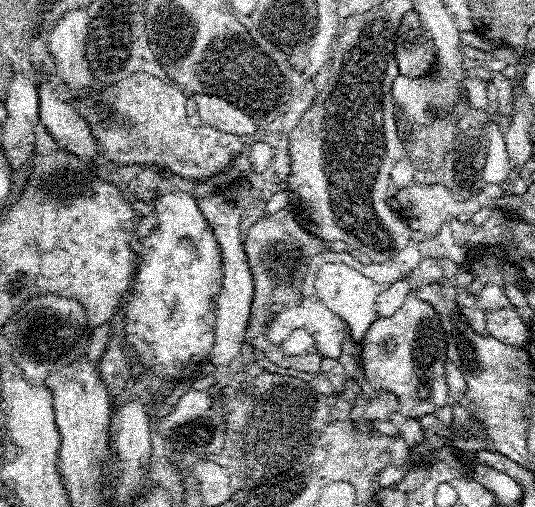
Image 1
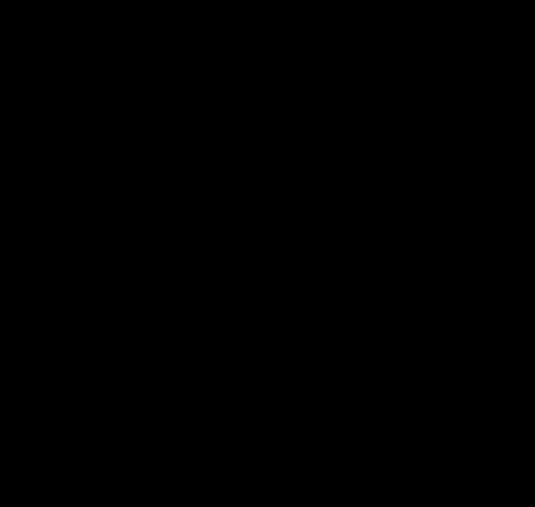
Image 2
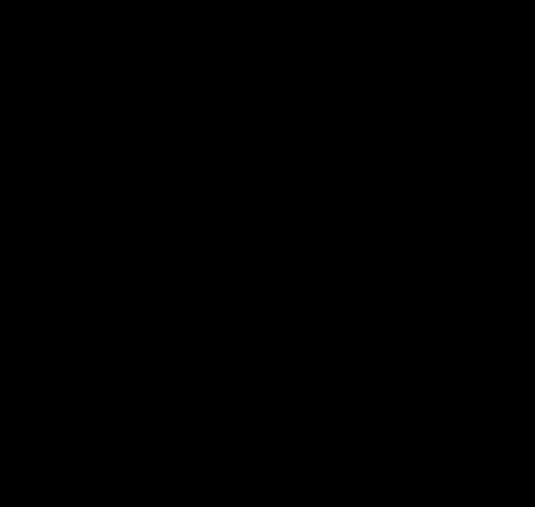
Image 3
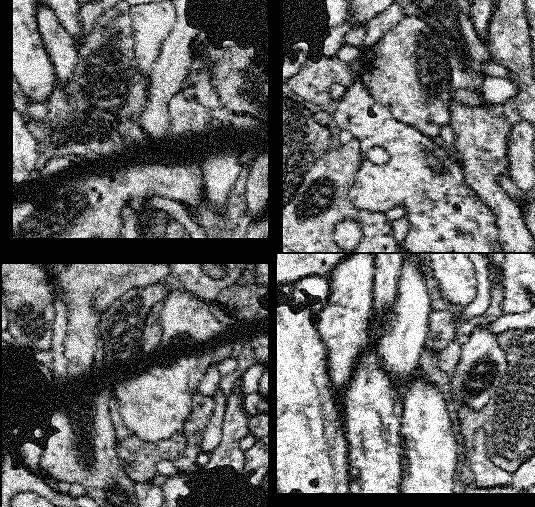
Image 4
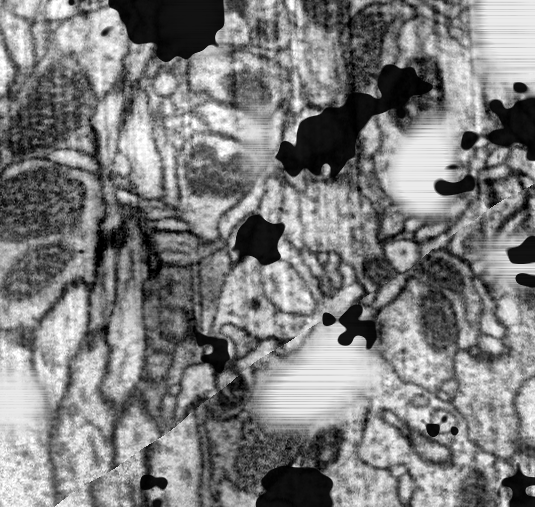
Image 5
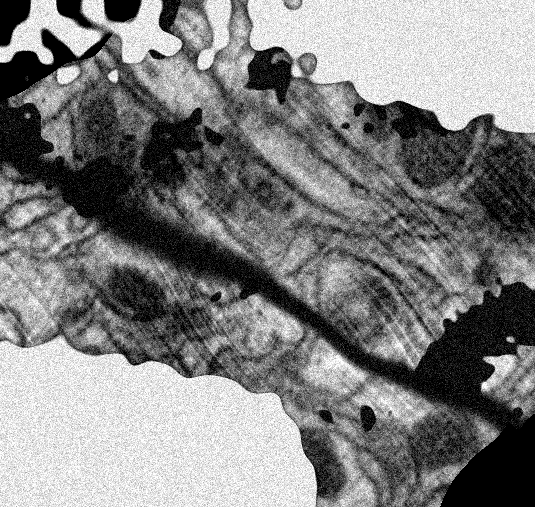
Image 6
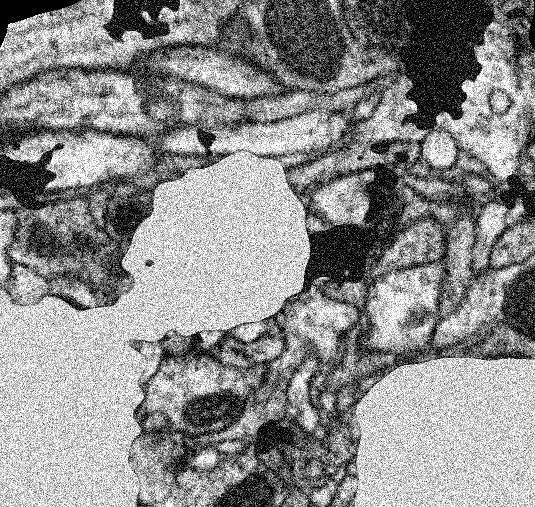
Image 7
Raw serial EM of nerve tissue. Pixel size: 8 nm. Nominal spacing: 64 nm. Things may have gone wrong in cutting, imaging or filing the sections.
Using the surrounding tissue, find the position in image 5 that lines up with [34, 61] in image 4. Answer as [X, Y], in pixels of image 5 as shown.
[0, 71]

